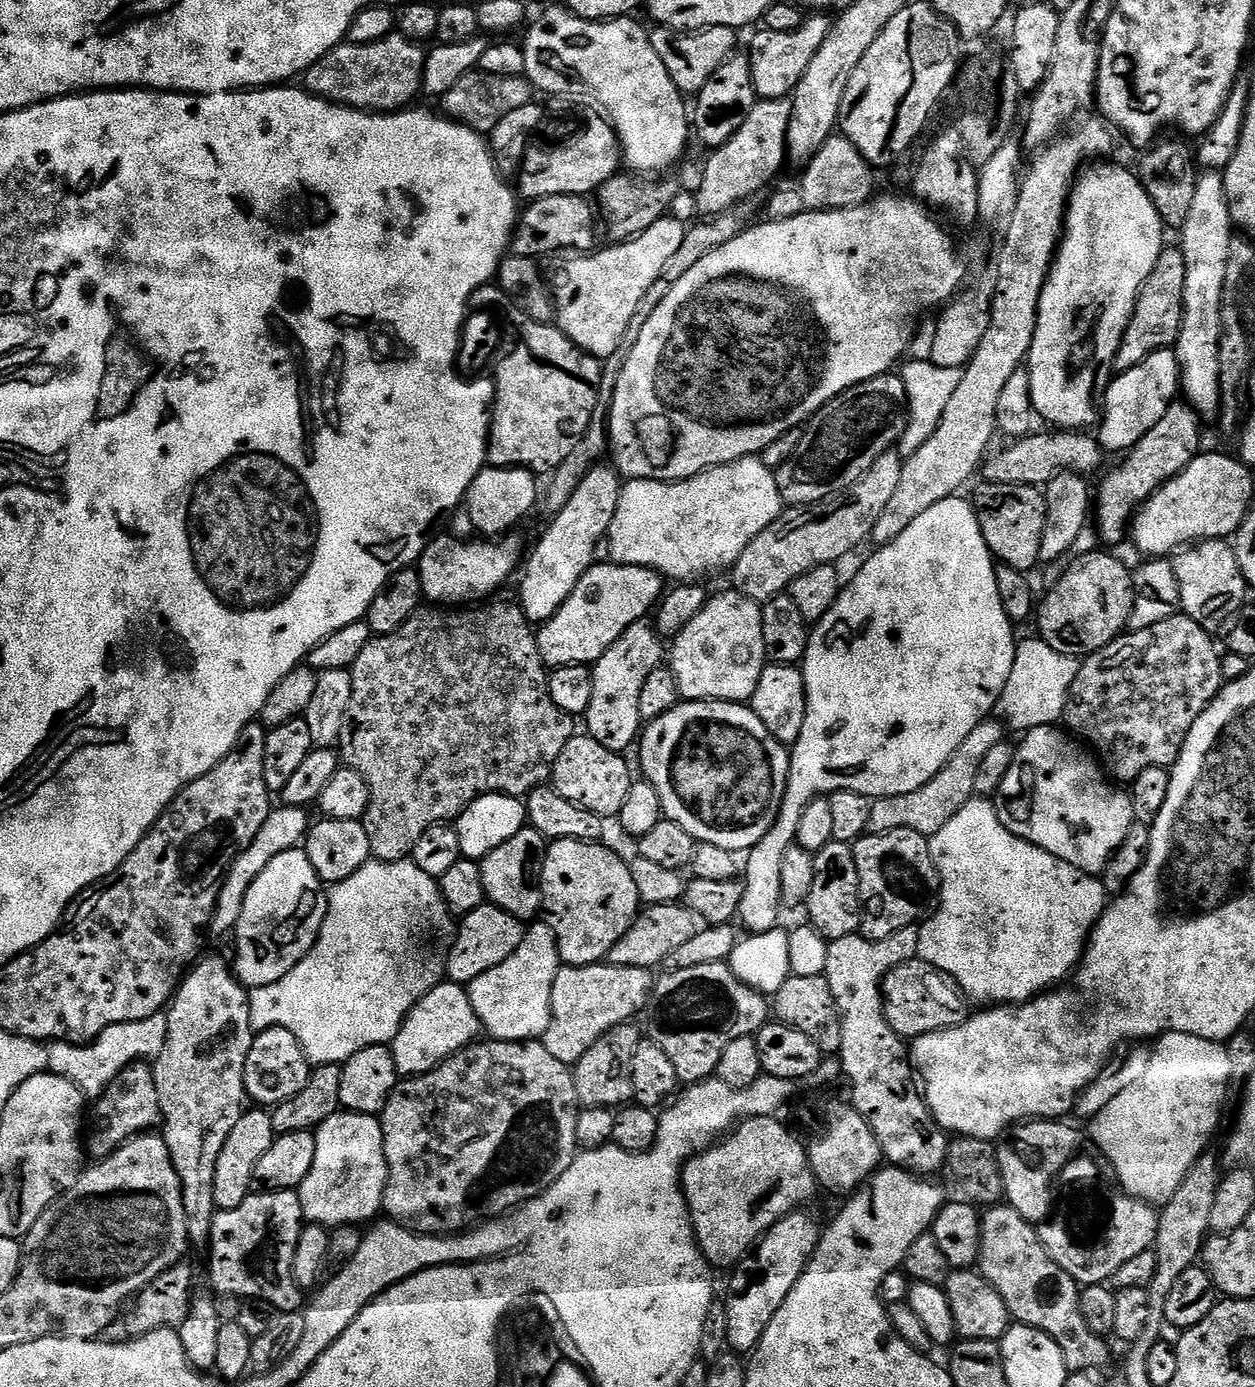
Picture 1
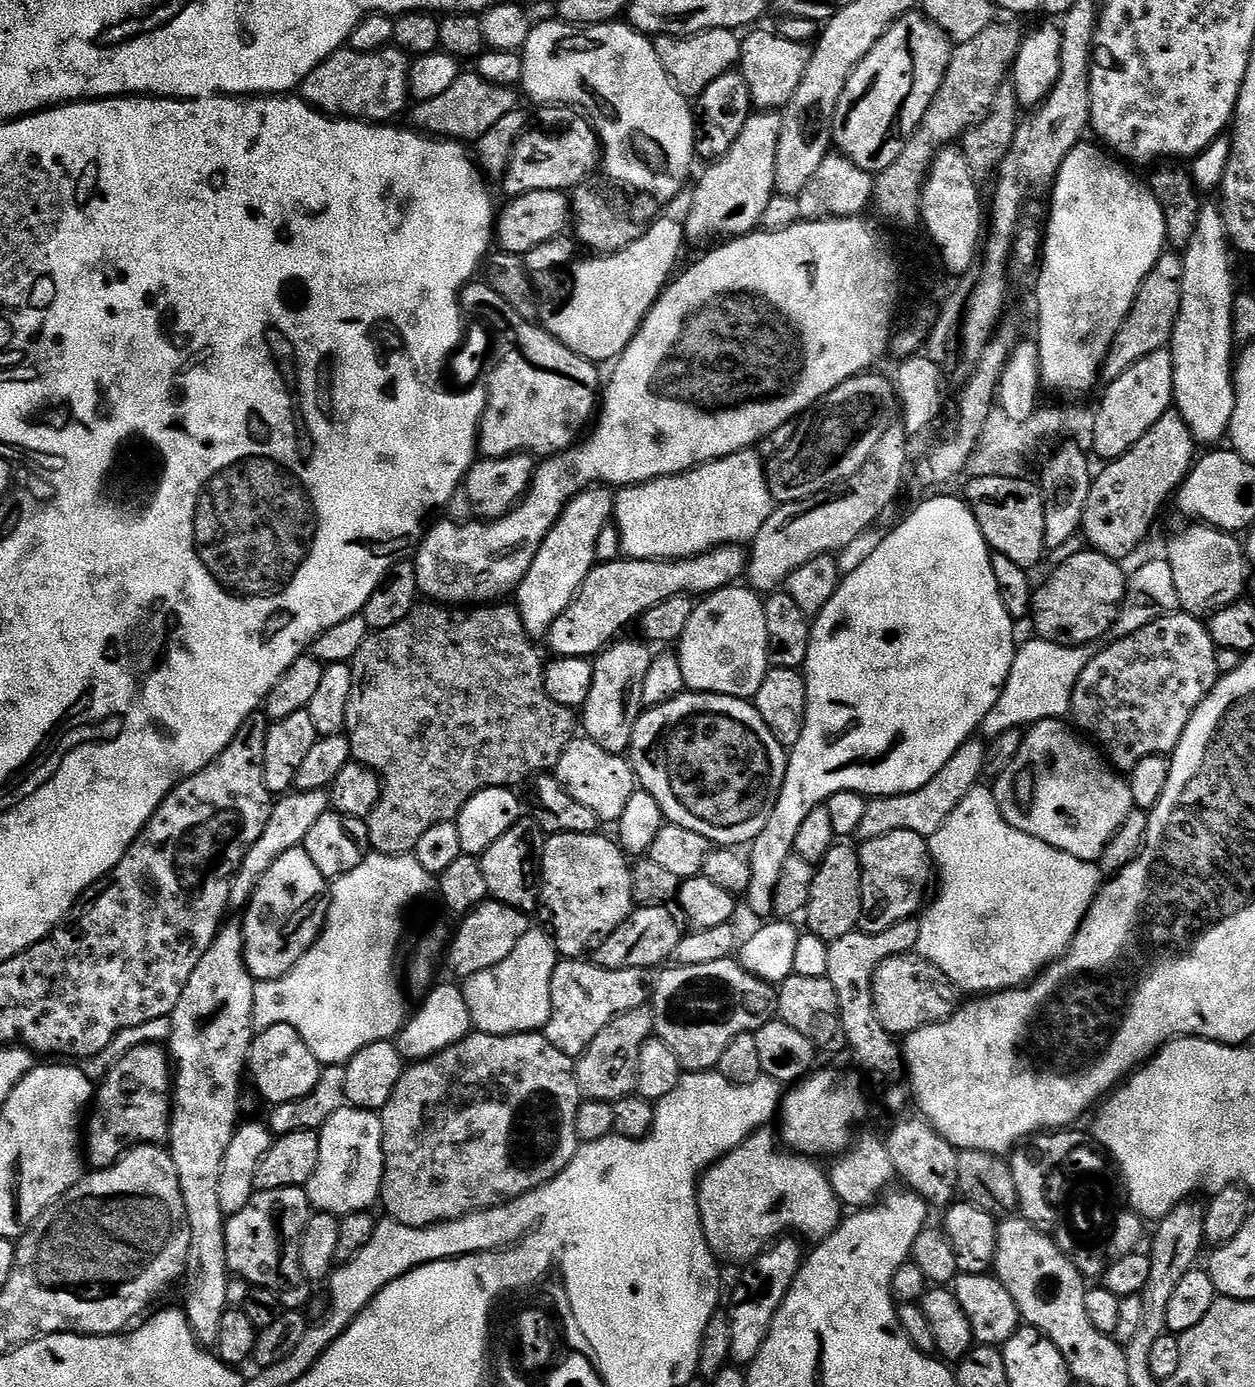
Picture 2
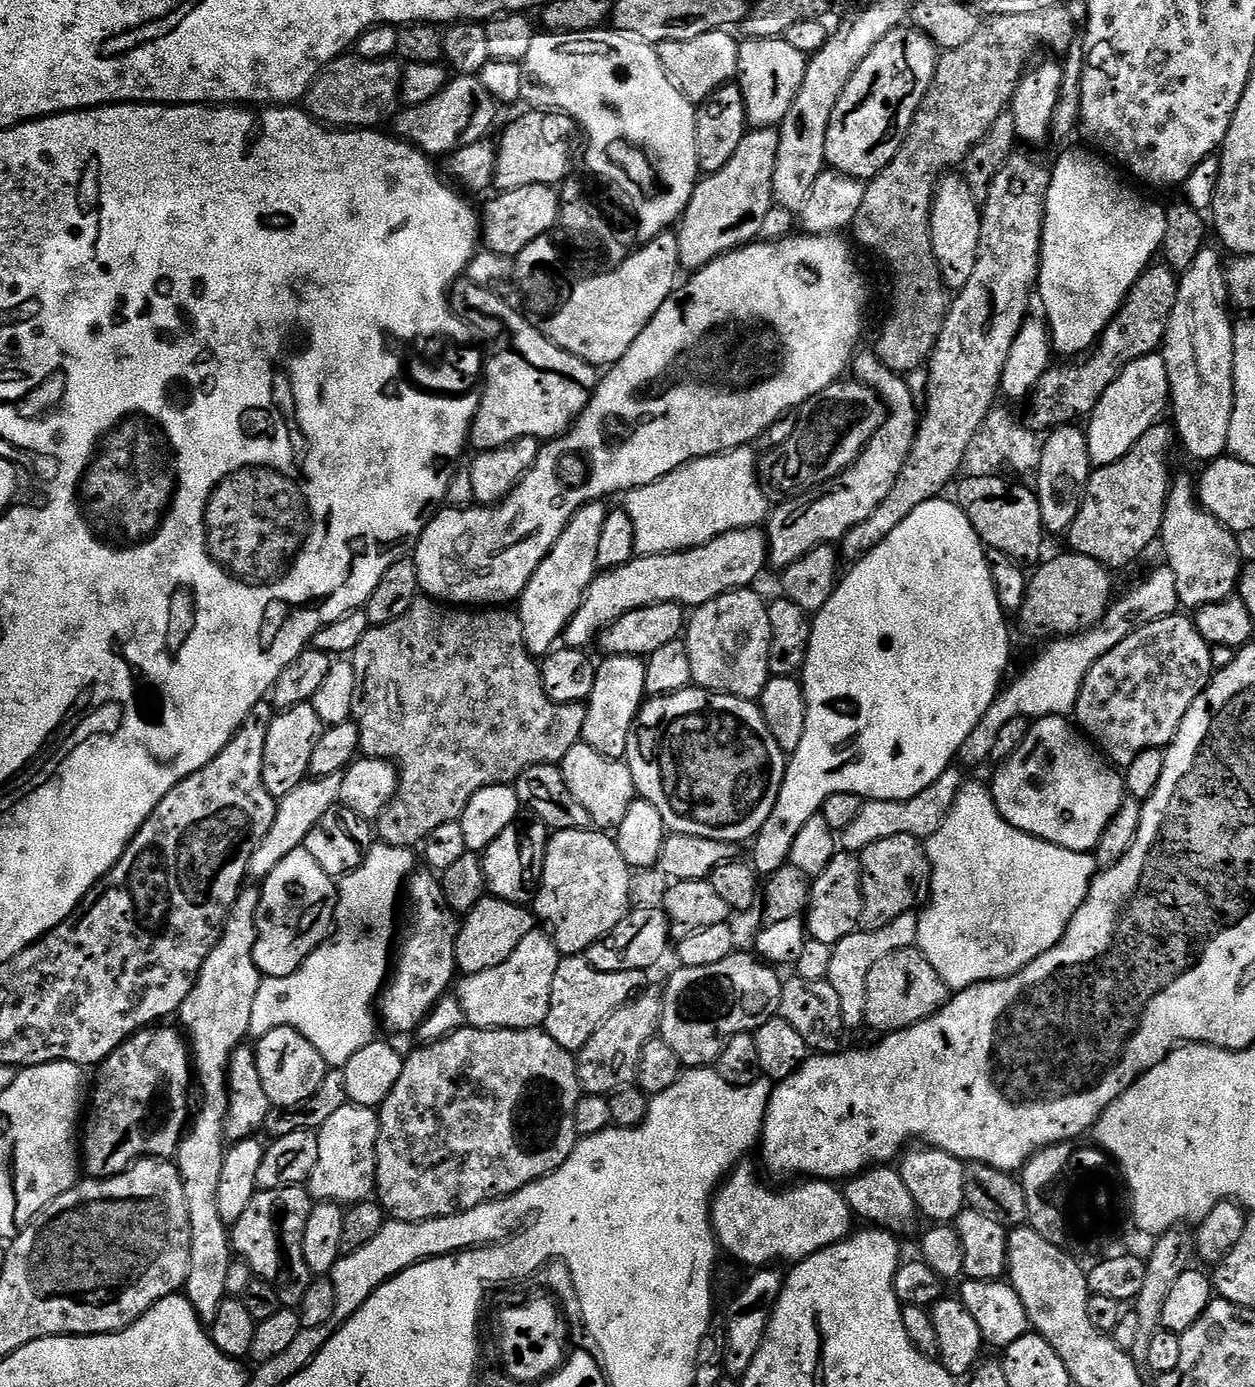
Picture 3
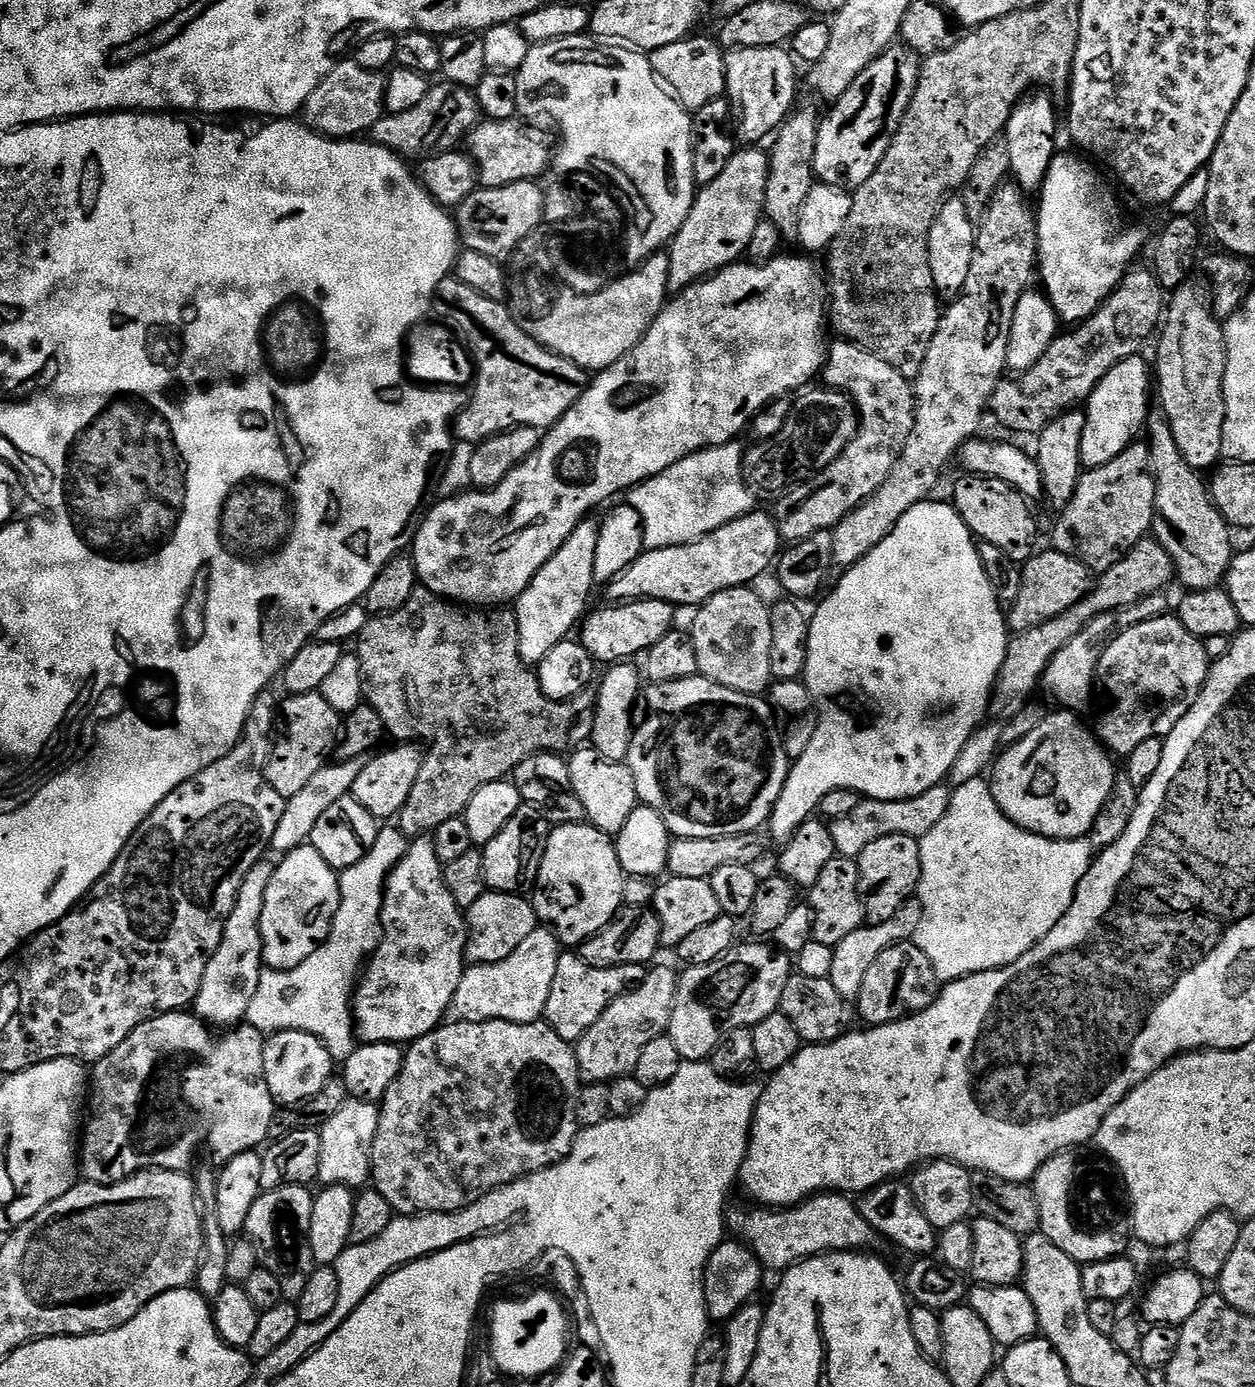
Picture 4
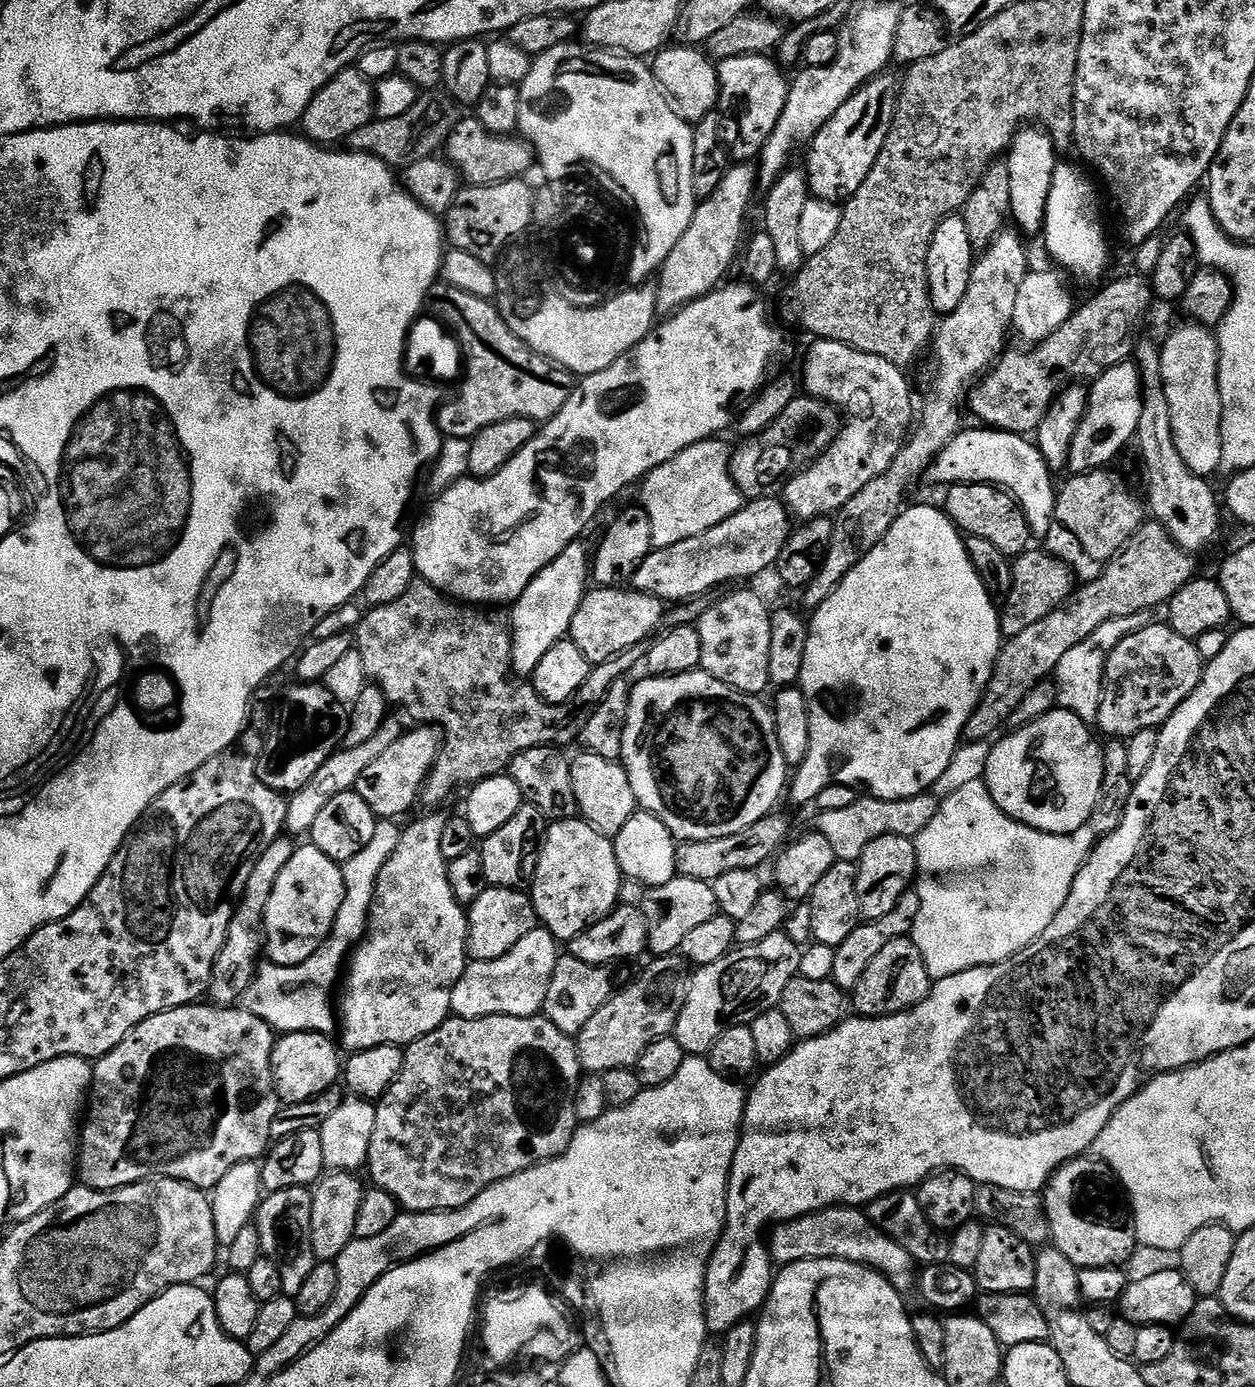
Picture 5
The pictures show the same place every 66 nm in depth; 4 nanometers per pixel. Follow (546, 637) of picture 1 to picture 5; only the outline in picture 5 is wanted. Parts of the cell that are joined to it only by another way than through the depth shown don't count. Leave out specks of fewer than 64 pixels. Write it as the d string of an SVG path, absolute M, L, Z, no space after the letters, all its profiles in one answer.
M783 499L747 501L734 515L726 518L726 522L718 522L718 526L700 536L653 550L632 575L631 587L665 602L687 602L707 597L707 592L731 580L748 580L751 576L762 575L767 568L769 571L793 531L794 524Z

